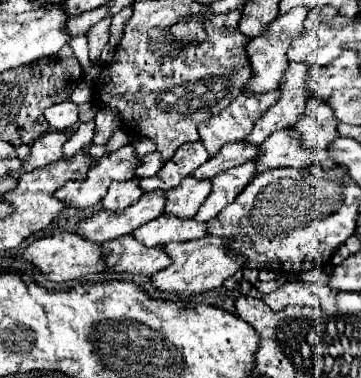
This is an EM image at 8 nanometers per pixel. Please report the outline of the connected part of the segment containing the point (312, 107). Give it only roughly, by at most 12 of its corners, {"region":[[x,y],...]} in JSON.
{"region":[[316,98],[294,126],[304,148],[326,150],[338,138],[334,110]]}

